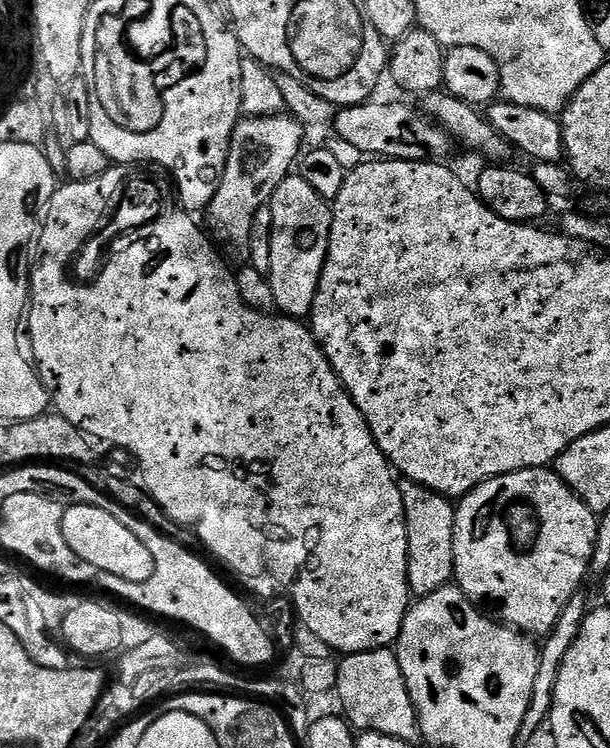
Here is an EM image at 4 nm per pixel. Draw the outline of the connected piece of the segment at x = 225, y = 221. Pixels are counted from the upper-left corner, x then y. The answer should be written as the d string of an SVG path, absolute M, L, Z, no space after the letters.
M288 114L244 118L236 125L226 170L206 209L207 231L217 249L233 265L244 266L251 261L250 234L254 226L254 214L258 214L258 210L262 210L271 201L274 190L278 190L278 186L301 159L305 147L304 133L305 126Z

